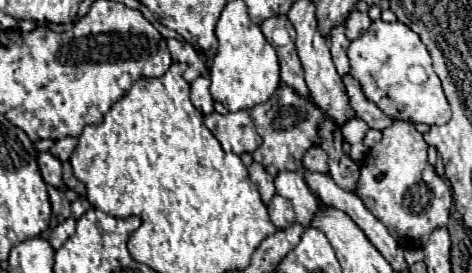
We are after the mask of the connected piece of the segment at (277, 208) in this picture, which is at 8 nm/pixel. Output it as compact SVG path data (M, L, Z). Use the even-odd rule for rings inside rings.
M278 194L270 200L270 204L268 204L268 214L270 214L272 224L274 224L278 230L284 230L284 228L288 228L288 226L292 226L292 224L296 222L292 204L290 204L286 198L278 196Z

